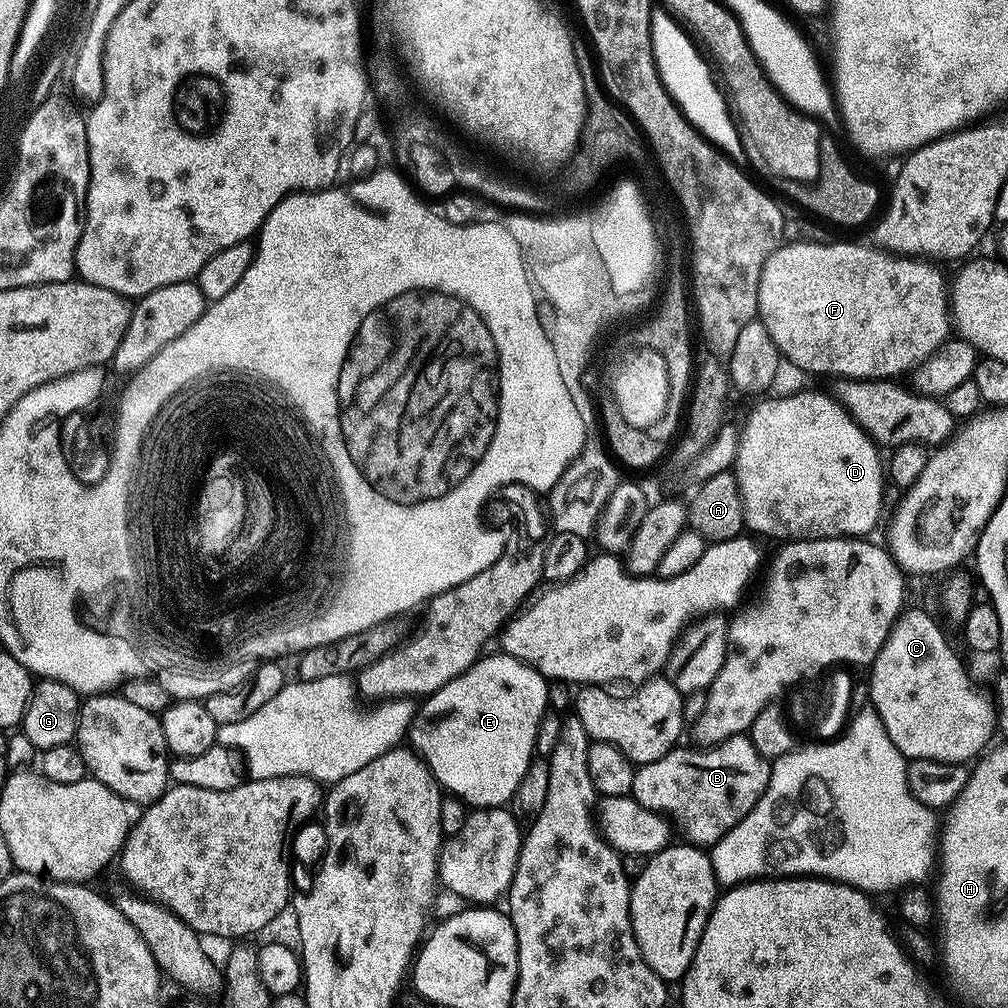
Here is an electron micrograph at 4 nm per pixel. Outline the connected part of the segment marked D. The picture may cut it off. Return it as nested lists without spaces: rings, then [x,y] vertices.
[[[792,392],[789,396],[780,396],[777,400],[764,400],[761,404],[756,405],[752,414],[748,418],[748,422],[744,422],[742,429],[740,431],[740,445],[738,446],[738,458],[736,459],[736,463],[734,465],[734,475],[736,477],[736,481],[738,482],[738,486],[740,487],[740,493],[742,494],[742,498],[744,499],[744,527],[747,529],[749,533],[755,534],[757,537],[760,536],[784,536],[780,538],[827,538],[829,536],[847,536],[849,538],[864,538],[869,534],[868,532],[872,532],[876,528],[876,523],[880,520],[880,507],[884,504],[884,484],[886,485],[886,468],[882,463],[882,456],[880,460],[880,452],[881,449],[878,447],[875,440],[870,439],[865,432],[860,429],[858,426],[858,422],[849,412],[847,412],[844,408],[843,403],[839,399],[836,400],[832,396],[827,396],[824,392]]]

